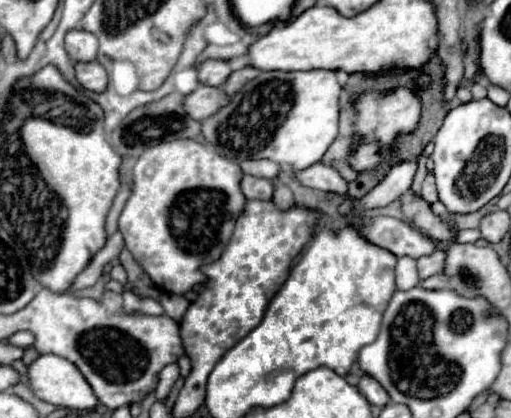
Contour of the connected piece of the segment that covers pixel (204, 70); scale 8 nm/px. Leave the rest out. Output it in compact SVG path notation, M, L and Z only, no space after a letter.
M203 61L197 67L197 79L203 85L211 85L211 87L219 87L227 77L231 75L231 67L227 61Z

